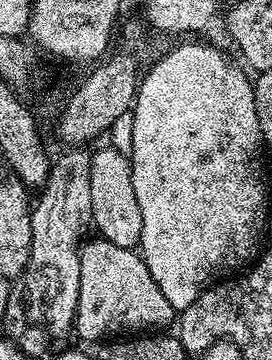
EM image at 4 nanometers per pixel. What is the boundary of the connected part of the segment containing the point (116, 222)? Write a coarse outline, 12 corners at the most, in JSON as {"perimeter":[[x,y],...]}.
{"perimeter":[[105,147],[89,158],[92,228],[137,249],[143,214],[133,164]]}

